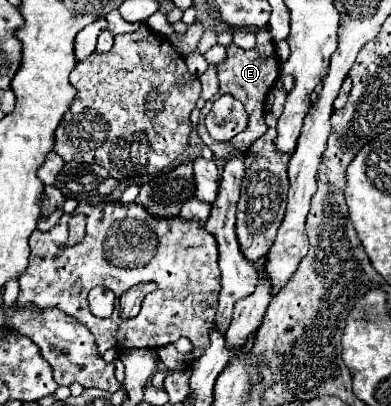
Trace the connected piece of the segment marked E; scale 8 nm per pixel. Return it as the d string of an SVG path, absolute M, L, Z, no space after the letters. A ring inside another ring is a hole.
M265 28L265 30L259 30L255 32L257 34L257 44L255 48L251 50L243 50L235 44L229 44L227 46L227 60L223 64L217 66L217 74L219 74L219 92L214 97L208 100L204 107L200 110L199 125L197 126L197 133L199 138L213 150L213 154L219 158L219 160L225 160L229 158L231 154L235 152L245 152L261 134L263 130L267 130L265 126L265 96L267 92L273 88L273 82L277 80L279 76L279 62L275 58L275 52L273 52L273 36L271 32ZM221 94L233 94L241 104L245 104L245 110L249 114L249 124L247 124L247 130L239 132L235 138L227 140L227 142L217 142L209 136L204 121L205 116L211 110L213 102L221 96Z

